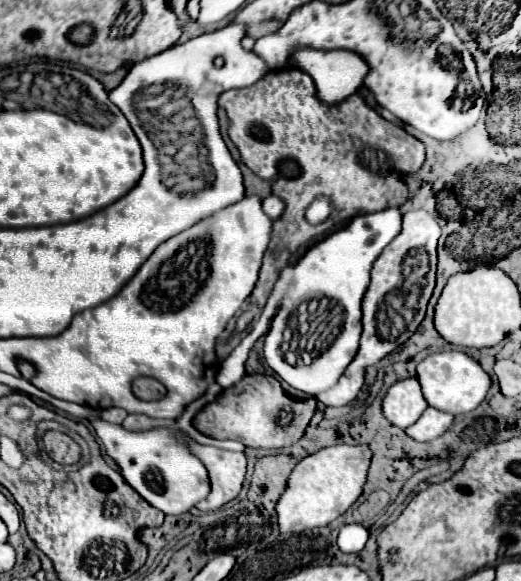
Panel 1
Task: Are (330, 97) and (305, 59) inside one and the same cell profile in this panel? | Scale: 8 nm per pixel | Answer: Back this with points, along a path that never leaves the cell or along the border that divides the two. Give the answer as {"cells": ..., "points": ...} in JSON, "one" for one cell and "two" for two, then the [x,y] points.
{"cells":"one","points":[[323,66]]}

